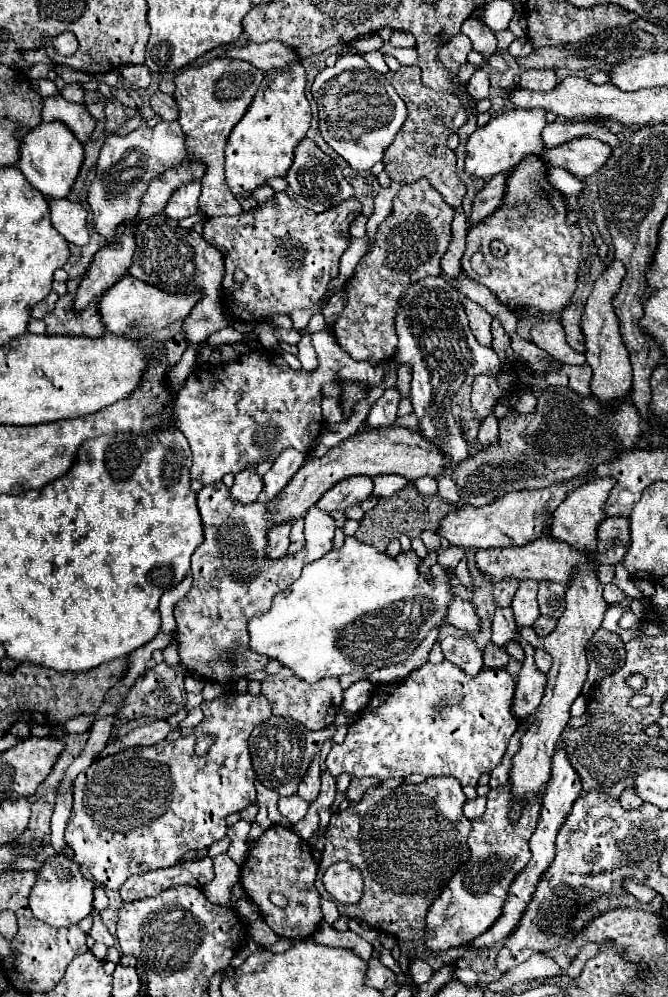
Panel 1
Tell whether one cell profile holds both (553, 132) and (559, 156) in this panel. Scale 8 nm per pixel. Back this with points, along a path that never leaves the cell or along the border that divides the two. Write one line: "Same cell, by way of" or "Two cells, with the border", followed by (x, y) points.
Two cells, with the border (545, 150), (587, 136), (595, 137), (595, 140), (603, 141), (603, 144), (613, 147)

